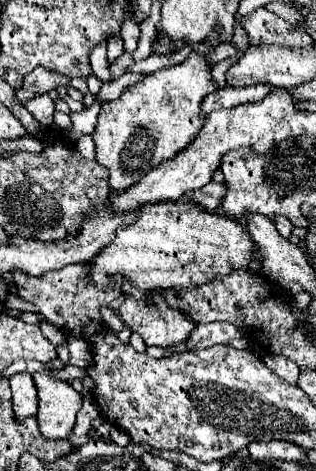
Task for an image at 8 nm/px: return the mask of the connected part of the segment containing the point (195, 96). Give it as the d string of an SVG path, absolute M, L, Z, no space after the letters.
M212 33L184 63L150 73L128 87L120 99L102 103L92 137L96 143L96 161L108 169L108 185L112 191L120 193L136 185L142 175L182 151L200 131L204 125L200 101L214 91L210 65L204 63L204 53L216 45L216 33Z

